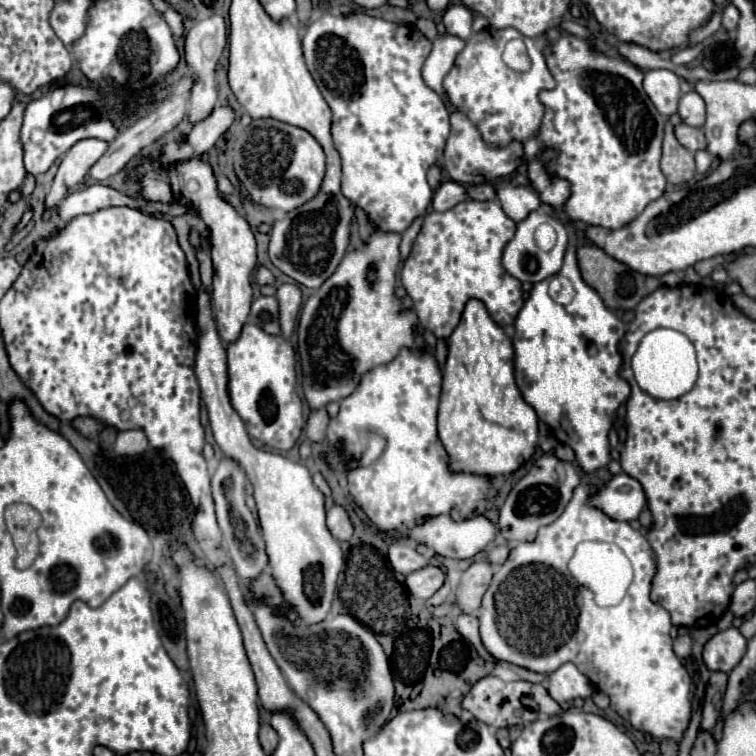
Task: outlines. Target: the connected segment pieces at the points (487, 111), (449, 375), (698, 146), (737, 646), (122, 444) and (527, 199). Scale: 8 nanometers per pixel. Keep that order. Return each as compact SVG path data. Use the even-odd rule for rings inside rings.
M492 27L472 33L444 81L444 91L450 103L478 125L484 141L498 147L508 145L512 139L524 141L540 129L544 105L540 103L538 95L544 89L554 89L554 79L546 67L542 51L534 45L534 41L516 29ZM510 39L522 39L526 45L526 53L532 61L532 67L526 73L518 73L502 61L502 49Z
M470 299L462 319L448 339L448 357L444 365L444 383L438 409L438 435L450 455L452 469L478 475L508 475L528 461L538 443L538 417L534 409L522 401L514 383L514 347L506 331L490 317L486 305Z
M680 123L674 127L674 133L676 133L676 139L692 153L696 151L702 151L706 149L706 135L700 127L690 127L686 123Z
M730 627L726 631L716 633L706 645L704 645L704 663L710 671L722 671L730 673L740 659L746 653L746 639L740 635L736 627Z
M142 429L120 431L116 439L116 455L140 455L148 449L148 437Z
M500 181L496 183L494 189L496 189L496 201L500 203L502 211L516 223L522 221L526 213L540 207L538 195L526 185L512 185L510 181Z

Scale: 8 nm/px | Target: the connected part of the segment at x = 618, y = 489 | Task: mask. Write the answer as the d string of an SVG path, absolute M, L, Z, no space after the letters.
M620 473L614 475L610 483L590 499L590 503L612 519L632 521L638 519L646 507L646 493L634 477Z

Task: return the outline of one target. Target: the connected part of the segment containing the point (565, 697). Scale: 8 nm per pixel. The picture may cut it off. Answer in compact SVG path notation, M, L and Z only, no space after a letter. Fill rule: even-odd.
M574 663L560 665L554 673L548 675L548 679L550 679L548 693L560 705L566 705L568 701L572 701L576 697L586 699L594 693L594 687L590 685L588 677L582 675Z

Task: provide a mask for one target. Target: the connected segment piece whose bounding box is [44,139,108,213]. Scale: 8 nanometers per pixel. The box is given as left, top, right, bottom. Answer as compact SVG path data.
M82 139L70 147L70 151L66 153L66 157L58 167L52 189L46 195L46 201L44 201L46 213L58 207L58 203L68 195L72 187L76 187L86 177L88 169L106 153L106 149L108 149L108 143L102 139Z

